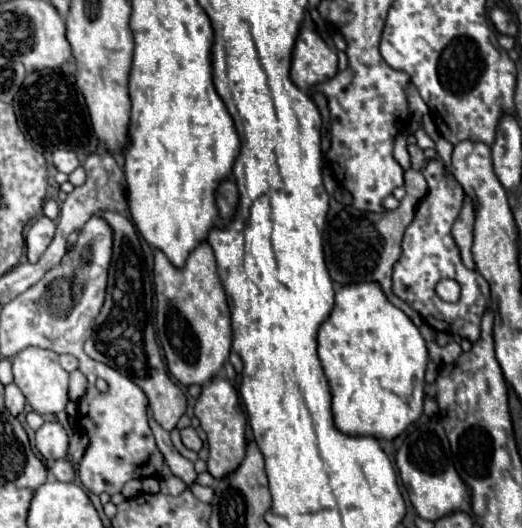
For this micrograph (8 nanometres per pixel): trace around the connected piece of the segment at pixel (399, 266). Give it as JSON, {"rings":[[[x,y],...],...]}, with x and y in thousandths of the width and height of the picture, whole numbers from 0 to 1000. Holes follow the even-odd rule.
{"rings":[[[845,299],[822,303],[807,326],[822,360],[795,390],[791,420],[776,436],[768,462],[772,477],[753,508],[753,557],[799,587],[822,617],[845,617],[845,629],[875,625],[883,633],[918,633],[921,598],[937,583],[937,538],[914,511],[887,504],[879,470],[864,447],[864,428],[883,402],[891,364],[868,330],[856,330]],[[849,527],[868,527],[883,542],[879,572],[849,572],[833,557],[833,538]]]}

